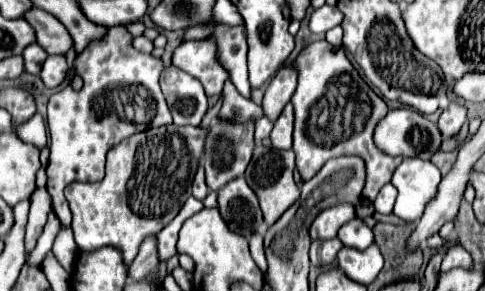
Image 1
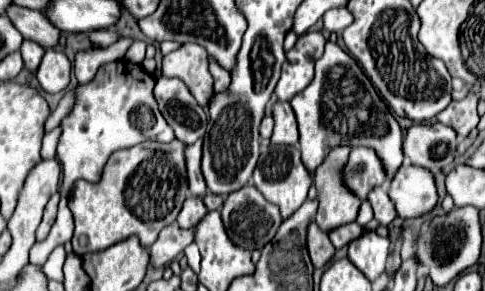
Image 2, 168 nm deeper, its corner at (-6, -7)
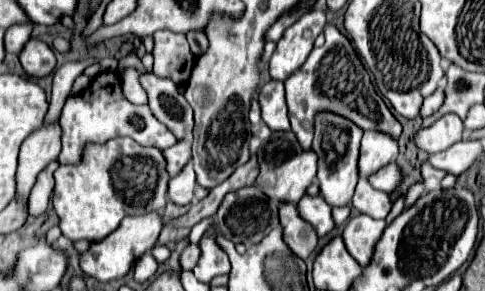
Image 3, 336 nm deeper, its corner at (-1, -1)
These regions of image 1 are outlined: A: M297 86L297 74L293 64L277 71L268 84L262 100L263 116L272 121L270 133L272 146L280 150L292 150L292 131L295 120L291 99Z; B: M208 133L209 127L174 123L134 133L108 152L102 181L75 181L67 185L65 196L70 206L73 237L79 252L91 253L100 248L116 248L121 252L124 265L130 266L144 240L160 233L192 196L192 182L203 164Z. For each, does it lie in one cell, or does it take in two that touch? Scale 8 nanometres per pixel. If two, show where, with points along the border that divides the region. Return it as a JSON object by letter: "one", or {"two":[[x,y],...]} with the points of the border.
{"A":{"two":[[290,102],[283,107],[279,117],[273,124]]},"B":"one"}

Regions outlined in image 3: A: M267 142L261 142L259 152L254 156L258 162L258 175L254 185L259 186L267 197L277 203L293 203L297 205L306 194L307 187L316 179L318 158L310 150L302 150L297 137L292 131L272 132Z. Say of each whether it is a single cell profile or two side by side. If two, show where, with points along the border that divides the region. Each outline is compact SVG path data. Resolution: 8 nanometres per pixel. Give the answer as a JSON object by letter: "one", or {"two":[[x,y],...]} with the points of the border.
{"A":"one"}

